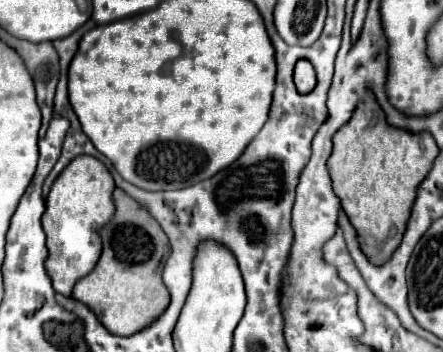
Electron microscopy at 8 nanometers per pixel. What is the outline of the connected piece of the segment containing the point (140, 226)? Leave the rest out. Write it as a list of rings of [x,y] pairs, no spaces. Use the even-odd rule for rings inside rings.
[[[119,187],[113,191],[113,203],[115,215],[99,231],[103,253],[95,269],[75,283],[71,297],[85,303],[111,333],[133,335],[169,305],[169,291],[161,279],[169,241],[149,211]]]

